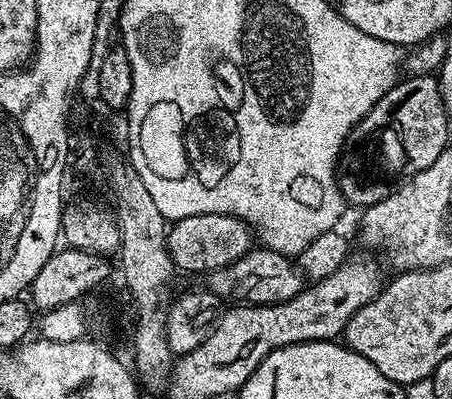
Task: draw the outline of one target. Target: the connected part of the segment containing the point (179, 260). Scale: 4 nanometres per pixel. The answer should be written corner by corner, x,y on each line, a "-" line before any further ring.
193,215
183,219
175,219
169,224
166,232
166,253
170,256
170,262
174,267
178,266
182,271
210,271
216,273
219,268
231,263
247,251
251,250
251,232
245,224
239,222
233,215

